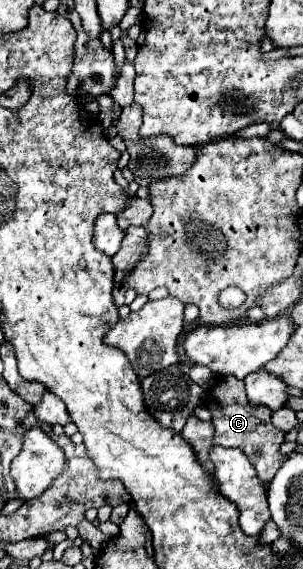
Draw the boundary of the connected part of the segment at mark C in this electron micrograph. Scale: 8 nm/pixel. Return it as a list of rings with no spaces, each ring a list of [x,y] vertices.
[[[225,375],[225,377],[219,377],[217,381],[213,381],[213,385],[205,397],[205,407],[211,411],[211,421],[215,425],[215,439],[213,439],[215,445],[243,449],[245,455],[249,457],[249,461],[253,463],[253,467],[257,469],[259,479],[263,483],[271,483],[271,479],[275,477],[275,473],[279,471],[279,467],[285,461],[283,455],[279,453],[279,449],[285,443],[285,435],[287,435],[285,431],[277,429],[271,423],[273,411],[267,409],[265,405],[251,403],[245,393],[245,383],[231,375]]]

